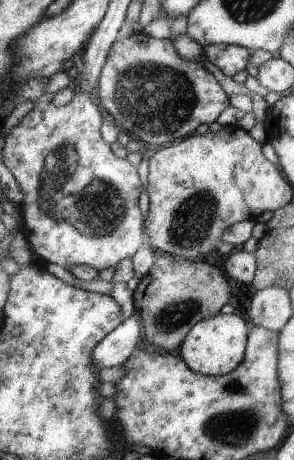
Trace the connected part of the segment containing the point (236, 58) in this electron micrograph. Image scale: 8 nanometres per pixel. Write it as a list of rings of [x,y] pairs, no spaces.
[[[219,44],[203,48],[204,56],[212,62],[224,75],[234,77],[244,71],[253,52],[237,45]]]

